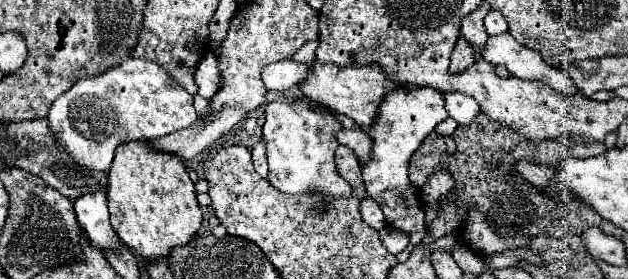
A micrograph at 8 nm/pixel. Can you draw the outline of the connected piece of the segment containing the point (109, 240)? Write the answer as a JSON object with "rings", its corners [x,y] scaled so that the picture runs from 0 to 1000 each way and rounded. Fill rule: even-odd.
{"rings":[[[167,685],[135,699],[135,706],[123,713],[116,735],[123,756],[126,806],[135,821],[142,864],[151,885],[158,885],[158,892],[167,892],[170,878],[196,885],[196,871],[186,857],[186,842],[174,799]]]}

